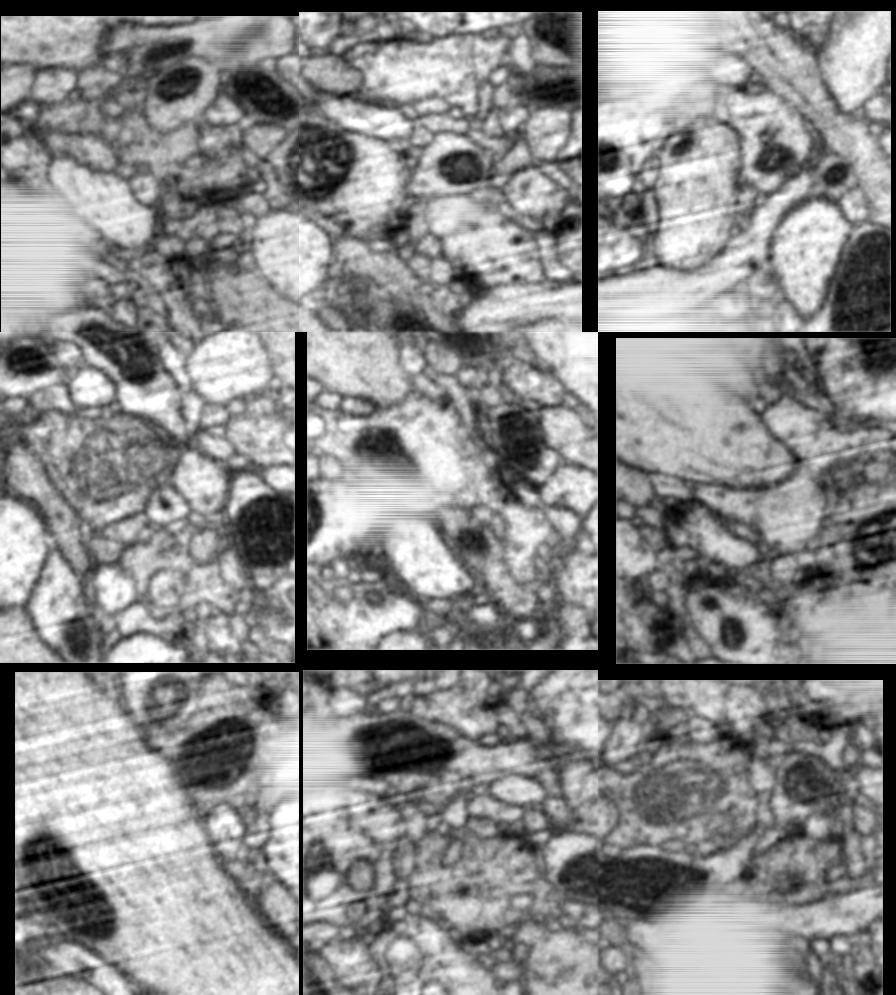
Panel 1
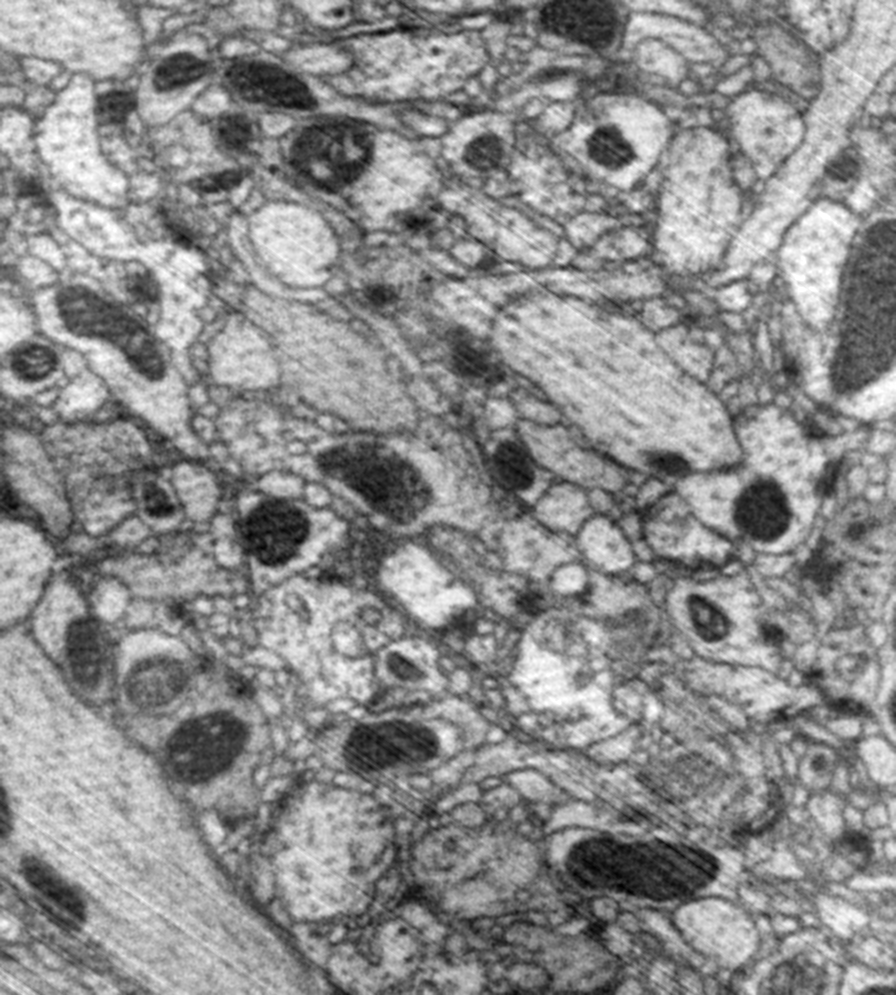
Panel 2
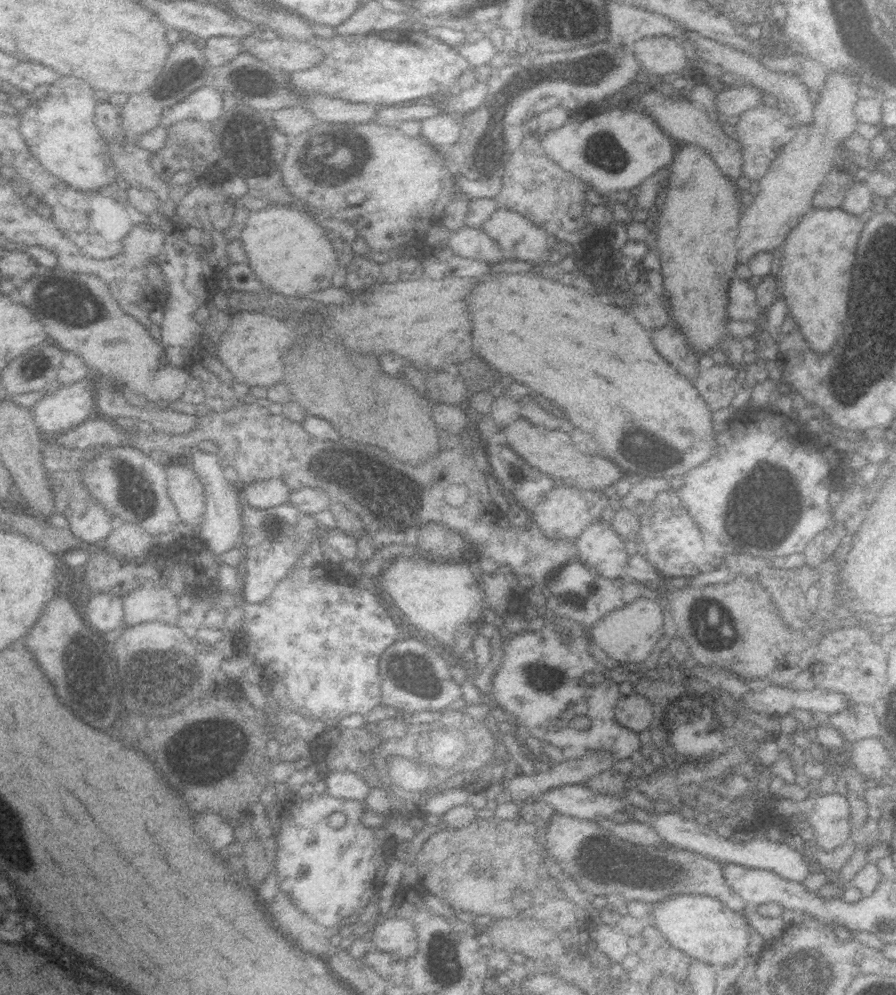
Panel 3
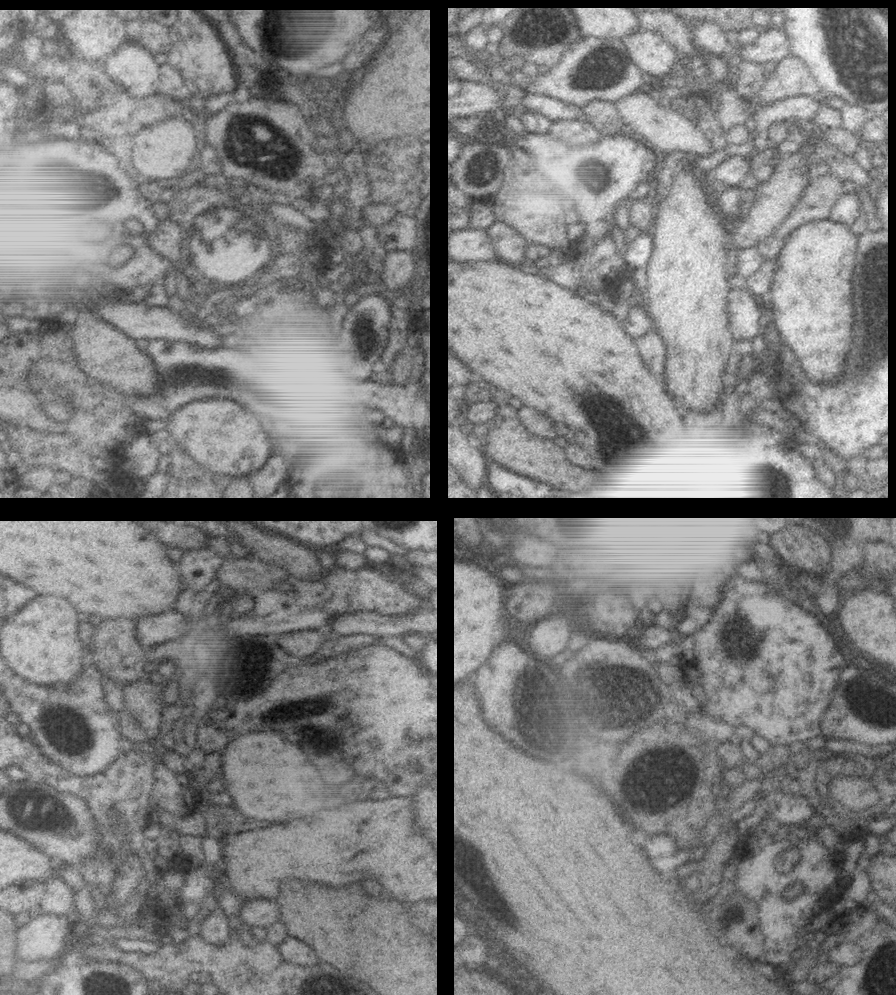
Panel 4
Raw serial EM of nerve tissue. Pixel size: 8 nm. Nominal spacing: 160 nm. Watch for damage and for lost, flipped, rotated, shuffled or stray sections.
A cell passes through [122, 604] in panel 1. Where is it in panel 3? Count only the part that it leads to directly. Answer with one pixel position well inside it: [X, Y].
[105, 612]

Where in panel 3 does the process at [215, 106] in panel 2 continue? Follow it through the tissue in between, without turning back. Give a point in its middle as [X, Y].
[206, 104]

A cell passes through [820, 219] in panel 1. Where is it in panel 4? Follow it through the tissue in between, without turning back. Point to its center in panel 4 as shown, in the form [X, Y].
[812, 296]

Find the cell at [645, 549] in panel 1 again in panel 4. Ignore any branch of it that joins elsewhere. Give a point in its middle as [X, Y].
[133, 68]

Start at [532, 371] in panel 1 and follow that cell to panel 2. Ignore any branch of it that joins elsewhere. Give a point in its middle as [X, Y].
[531, 408]

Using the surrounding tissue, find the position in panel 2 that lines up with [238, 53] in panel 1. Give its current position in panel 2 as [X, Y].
[238, 37]

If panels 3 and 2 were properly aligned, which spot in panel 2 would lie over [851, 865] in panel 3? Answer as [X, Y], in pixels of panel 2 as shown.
[851, 865]

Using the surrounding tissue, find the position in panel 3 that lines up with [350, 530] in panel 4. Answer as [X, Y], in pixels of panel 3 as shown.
[362, 10]

